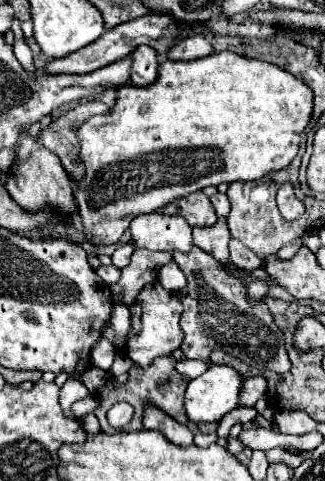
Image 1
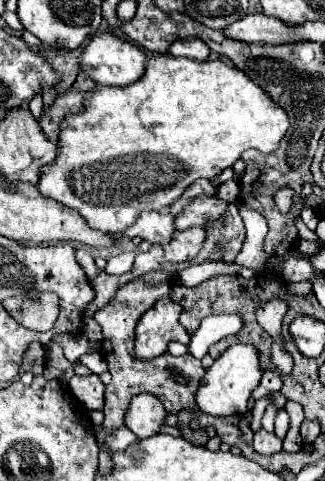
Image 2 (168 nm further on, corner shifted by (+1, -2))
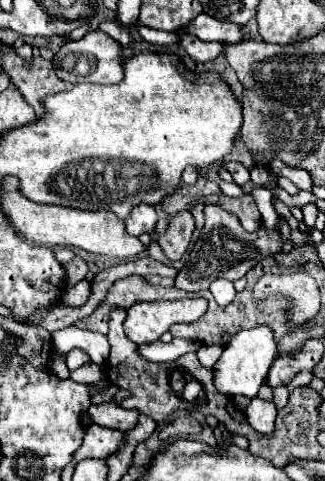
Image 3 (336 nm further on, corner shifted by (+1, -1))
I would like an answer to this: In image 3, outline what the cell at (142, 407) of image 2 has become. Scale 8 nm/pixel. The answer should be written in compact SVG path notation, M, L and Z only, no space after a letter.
M99 403L99 405L91 405L89 407L89 417L95 425L101 427L111 427L111 429L119 429L119 431L129 431L137 425L137 411L127 411L117 403Z

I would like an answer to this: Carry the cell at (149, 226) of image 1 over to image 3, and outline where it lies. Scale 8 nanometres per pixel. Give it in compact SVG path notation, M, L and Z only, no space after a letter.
M139 203L131 209L129 217L125 219L125 229L129 235L139 237L141 233L153 233L157 223L157 211L153 205Z

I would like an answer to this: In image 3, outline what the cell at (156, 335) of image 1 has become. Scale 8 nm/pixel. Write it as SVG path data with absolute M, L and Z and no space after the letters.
M203 297L177 299L177 301L155 301L155 303L133 303L127 309L123 323L127 339L133 343L153 343L157 341L173 323L191 323L207 311L207 301Z

